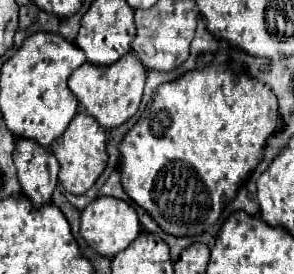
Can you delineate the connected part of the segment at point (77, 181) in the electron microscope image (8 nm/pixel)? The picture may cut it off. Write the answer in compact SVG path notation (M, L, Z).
M79 112L71 120L65 134L51 144L51 150L61 164L59 182L71 194L85 194L95 184L95 180L101 176L101 172L107 166L107 134L97 124L97 120L93 120L93 116L89 116L85 112Z

